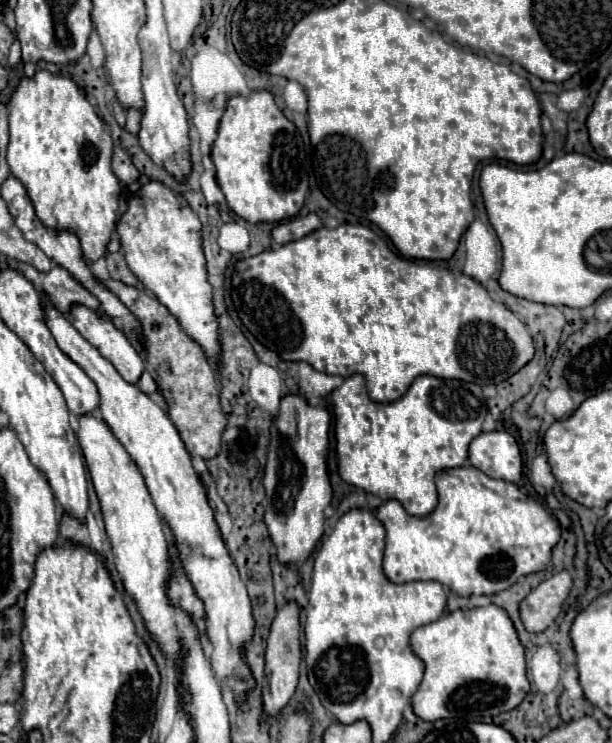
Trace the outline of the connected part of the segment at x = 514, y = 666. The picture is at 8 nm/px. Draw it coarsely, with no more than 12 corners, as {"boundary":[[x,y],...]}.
{"boundary":[[500,606],[412,634],[416,716],[482,720],[530,692]]}

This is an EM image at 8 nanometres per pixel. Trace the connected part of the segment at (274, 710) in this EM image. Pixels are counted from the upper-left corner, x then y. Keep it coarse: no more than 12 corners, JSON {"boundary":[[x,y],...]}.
{"boundary":[[298,604],[278,610],[266,642],[264,722],[292,698],[302,660]]}

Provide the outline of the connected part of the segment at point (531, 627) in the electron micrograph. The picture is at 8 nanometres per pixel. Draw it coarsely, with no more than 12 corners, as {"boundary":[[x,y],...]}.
{"boundary":[[562,570],[520,604],[528,632],[546,630],[562,612],[572,574]]}

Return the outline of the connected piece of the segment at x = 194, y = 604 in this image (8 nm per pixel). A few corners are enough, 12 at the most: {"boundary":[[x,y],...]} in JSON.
{"boundary":[[174,566],[168,586],[172,604],[184,608],[194,622],[204,618],[196,596],[182,568]]}

